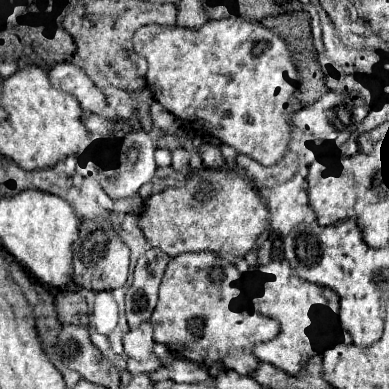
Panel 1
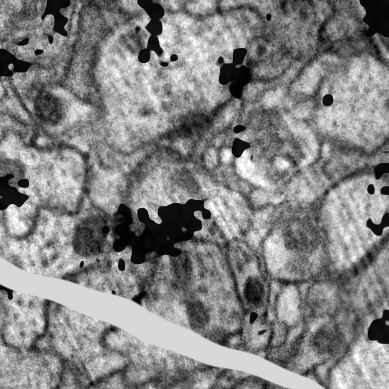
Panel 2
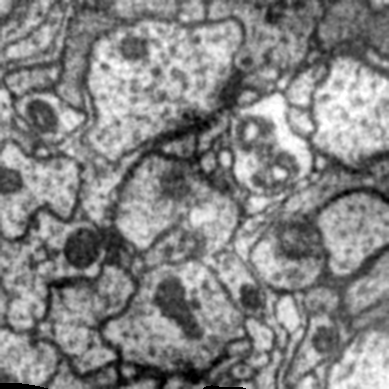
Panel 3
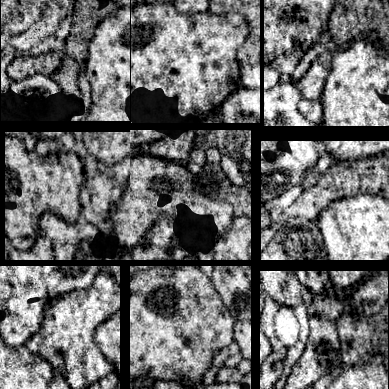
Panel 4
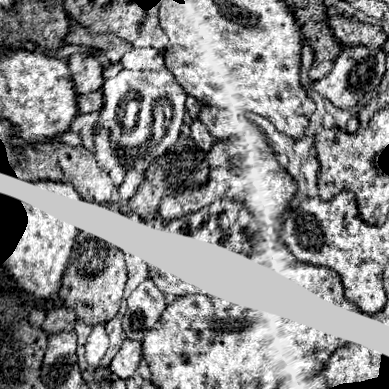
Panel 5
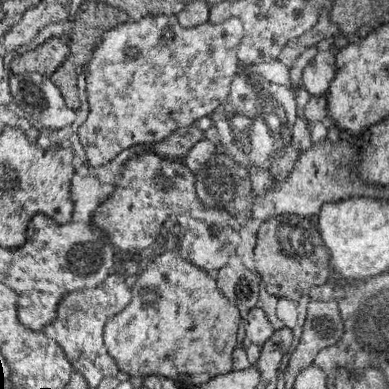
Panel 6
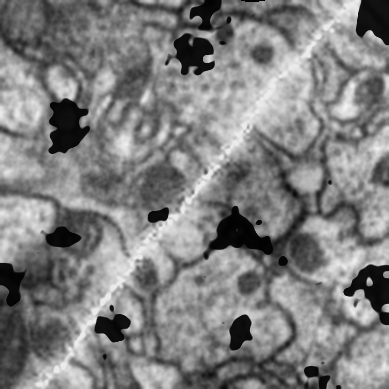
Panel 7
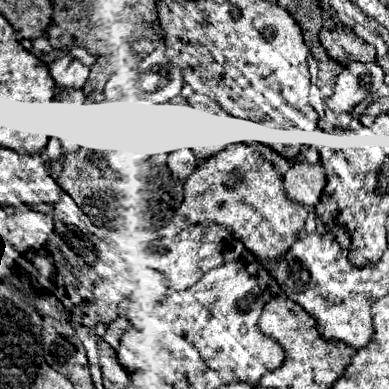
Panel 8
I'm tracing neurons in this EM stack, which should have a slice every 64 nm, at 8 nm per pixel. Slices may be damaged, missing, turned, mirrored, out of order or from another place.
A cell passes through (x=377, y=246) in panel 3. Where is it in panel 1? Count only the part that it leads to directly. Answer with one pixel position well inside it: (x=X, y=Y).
(x=39, y=230)

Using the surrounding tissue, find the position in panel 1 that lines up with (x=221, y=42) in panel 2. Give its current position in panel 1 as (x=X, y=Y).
(x=174, y=55)

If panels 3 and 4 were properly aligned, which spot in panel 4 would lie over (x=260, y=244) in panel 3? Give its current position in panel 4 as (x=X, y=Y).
(x=267, y=253)

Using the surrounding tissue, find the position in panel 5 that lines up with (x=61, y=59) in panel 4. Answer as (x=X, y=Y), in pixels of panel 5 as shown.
(x=329, y=32)

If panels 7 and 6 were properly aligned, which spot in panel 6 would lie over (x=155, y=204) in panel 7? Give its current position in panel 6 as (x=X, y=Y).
(x=226, y=194)

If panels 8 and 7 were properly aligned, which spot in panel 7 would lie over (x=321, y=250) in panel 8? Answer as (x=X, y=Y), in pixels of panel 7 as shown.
(x=326, y=229)

